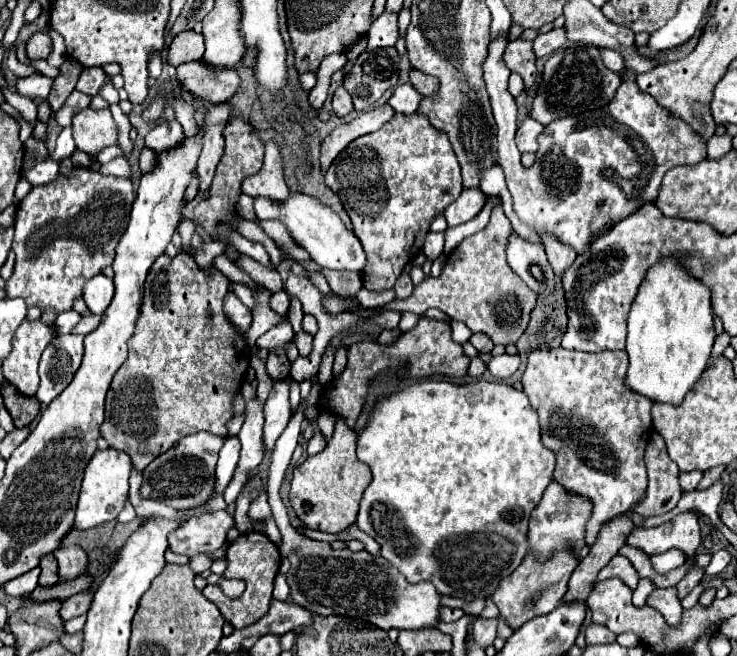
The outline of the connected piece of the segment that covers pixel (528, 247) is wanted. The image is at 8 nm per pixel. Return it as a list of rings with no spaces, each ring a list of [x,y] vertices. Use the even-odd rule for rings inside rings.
[[[511,232],[507,240],[507,262],[513,272],[521,276],[521,280],[535,290],[537,294],[549,294],[555,284],[555,274],[547,264],[547,256],[541,244],[531,244],[529,240],[521,238],[519,234]],[[531,264],[537,264],[543,270],[543,280],[537,280],[531,274]]]

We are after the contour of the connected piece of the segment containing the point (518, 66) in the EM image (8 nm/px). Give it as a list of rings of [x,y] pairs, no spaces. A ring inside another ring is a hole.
[[[511,40],[505,50],[505,64],[511,72],[521,74],[525,82],[525,90],[529,90],[535,80],[537,80],[537,66],[535,66],[535,52],[533,52],[533,42],[529,40]]]

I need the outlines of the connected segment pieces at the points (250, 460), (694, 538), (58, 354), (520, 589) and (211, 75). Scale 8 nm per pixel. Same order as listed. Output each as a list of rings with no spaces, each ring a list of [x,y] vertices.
[[[257,398],[246,402],[247,420],[239,432],[241,440],[241,460],[235,470],[231,484],[227,486],[223,498],[227,502],[227,512],[235,516],[235,502],[241,492],[241,486],[247,482],[247,472],[257,468],[265,458],[265,444],[263,444],[263,406]]]
[[[693,512],[679,514],[675,520],[665,522],[657,528],[635,528],[625,538],[625,544],[637,546],[647,554],[665,552],[669,548],[679,548],[687,558],[691,558],[701,546],[699,518]]]
[[[61,334],[43,352],[39,364],[41,384],[37,398],[41,404],[49,404],[57,398],[73,380],[83,358],[83,336]]]
[[[565,548],[565,550],[553,552],[553,556],[547,558],[545,562],[537,562],[535,554],[529,552],[523,558],[521,566],[511,576],[501,580],[499,588],[491,596],[491,600],[497,604],[497,608],[501,612],[501,618],[513,630],[517,630],[523,622],[527,622],[535,616],[541,616],[541,614],[549,614],[551,610],[555,610],[561,604],[561,598],[567,592],[567,582],[569,582],[573,570],[579,564],[579,558],[575,558],[575,556],[577,556],[575,552]]]
[[[187,62],[177,66],[177,80],[181,92],[195,92],[211,104],[225,104],[237,94],[241,84],[235,70],[209,70],[203,62]]]

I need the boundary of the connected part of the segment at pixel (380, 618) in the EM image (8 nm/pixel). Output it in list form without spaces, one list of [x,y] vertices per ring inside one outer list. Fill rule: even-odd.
[[[313,384],[311,396],[301,404],[299,412],[291,418],[289,426],[279,436],[275,450],[273,450],[271,470],[269,470],[269,504],[271,504],[273,516],[283,536],[281,554],[291,562],[291,568],[287,574],[287,584],[291,588],[291,600],[299,604],[301,608],[311,610],[313,614],[319,614],[319,616],[337,614],[337,616],[347,616],[355,620],[365,620],[381,630],[391,630],[391,628],[421,630],[421,628],[437,626],[439,610],[441,610],[441,596],[431,582],[409,584],[405,576],[397,568],[393,568],[383,556],[377,556],[377,564],[375,564],[375,556],[369,554],[367,550],[361,550],[361,552],[333,550],[327,542],[313,542],[301,536],[291,526],[287,508],[283,500],[279,498],[279,486],[291,462],[291,456],[297,448],[297,440],[301,434],[301,422],[303,422],[303,410],[309,404],[317,404],[319,396],[321,396],[321,386]]]

